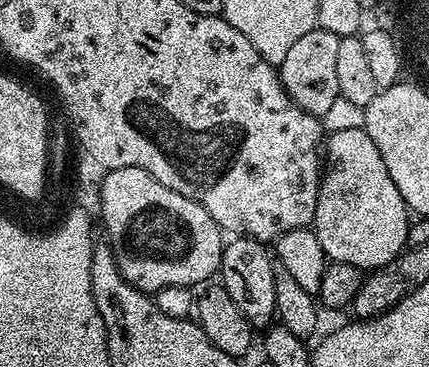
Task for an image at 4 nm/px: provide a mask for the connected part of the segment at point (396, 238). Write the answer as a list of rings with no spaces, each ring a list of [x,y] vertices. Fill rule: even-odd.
[[[366,129],[330,134],[325,141],[325,164],[321,169],[319,198],[313,222],[315,234],[317,239],[321,239],[321,247],[327,258],[349,263],[364,271],[379,269],[403,252],[407,245],[408,226],[409,210],[401,199],[401,191],[397,191],[393,179],[389,179],[389,171],[385,171],[385,159],[381,159],[381,151],[377,151],[377,143],[369,139]]]

